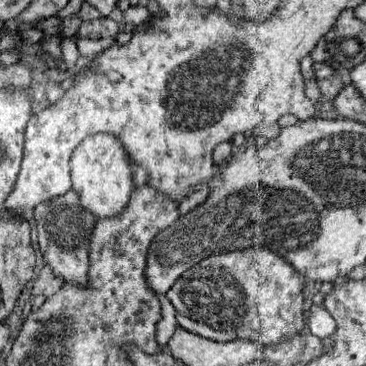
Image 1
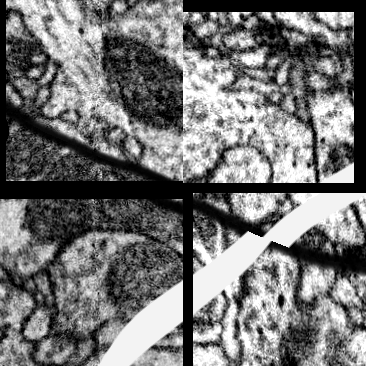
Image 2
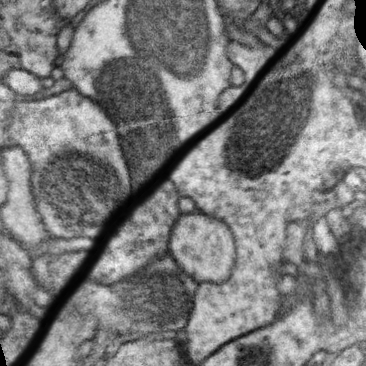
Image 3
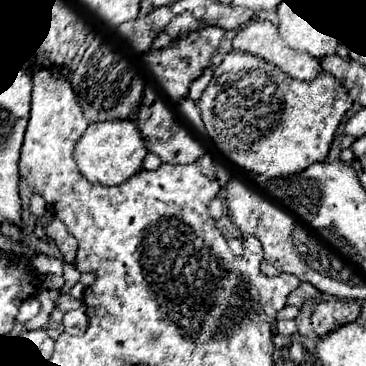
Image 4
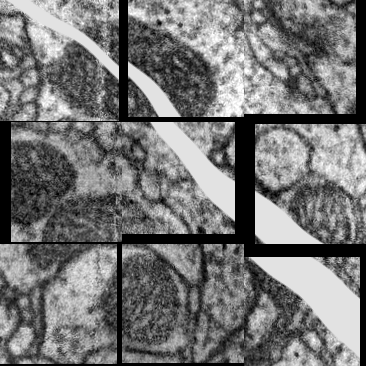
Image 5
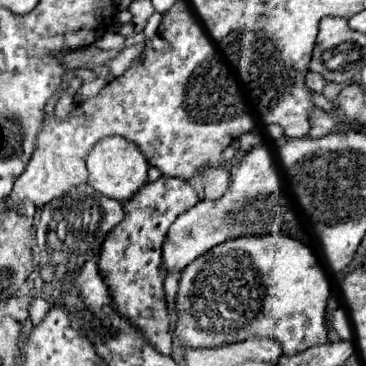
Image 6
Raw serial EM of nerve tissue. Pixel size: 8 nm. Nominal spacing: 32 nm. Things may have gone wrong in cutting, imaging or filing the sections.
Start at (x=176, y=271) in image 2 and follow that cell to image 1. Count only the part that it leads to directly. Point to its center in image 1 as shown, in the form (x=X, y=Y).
(x=250, y=295)

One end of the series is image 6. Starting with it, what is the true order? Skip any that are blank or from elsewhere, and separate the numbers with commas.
6, 5, 4, 3, 2, 1

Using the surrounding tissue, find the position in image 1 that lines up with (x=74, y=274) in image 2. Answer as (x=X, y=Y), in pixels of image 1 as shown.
(x=280, y=287)

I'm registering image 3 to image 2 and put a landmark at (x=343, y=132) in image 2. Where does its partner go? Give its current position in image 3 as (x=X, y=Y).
(x=280, y=355)

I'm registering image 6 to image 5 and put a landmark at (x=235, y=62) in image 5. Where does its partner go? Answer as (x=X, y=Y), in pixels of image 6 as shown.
(x=161, y=73)

